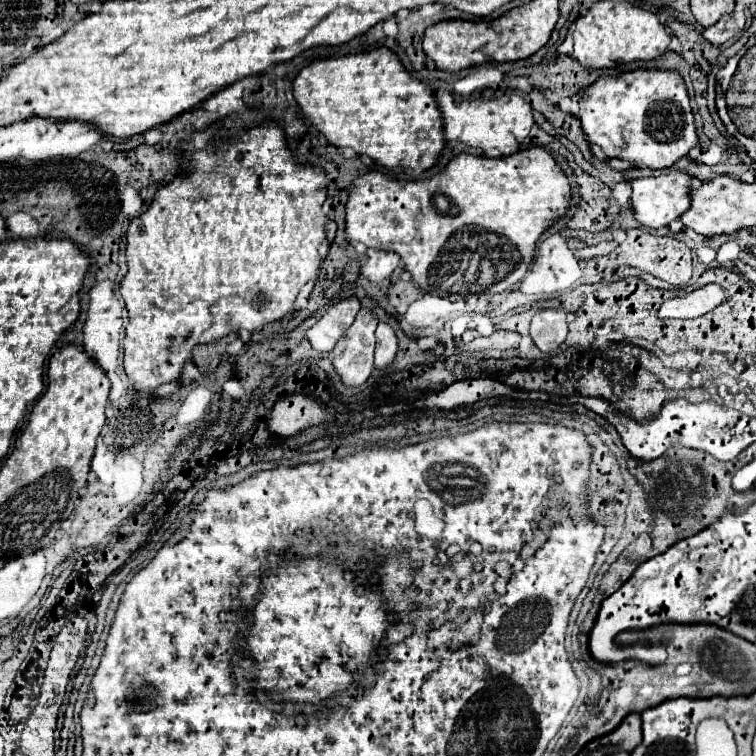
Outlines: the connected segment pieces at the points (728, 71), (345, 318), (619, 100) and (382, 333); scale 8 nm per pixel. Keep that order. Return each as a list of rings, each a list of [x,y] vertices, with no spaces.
[[[744,47],[742,51],[738,51],[732,59],[728,59],[728,63],[718,71],[718,75],[716,75],[716,79],[718,79],[718,89],[716,89],[716,91],[722,91],[722,95],[728,91],[730,79],[732,79],[732,75],[734,75],[734,67],[738,67],[738,59],[740,59],[744,53],[746,53],[746,47]]]
[[[358,297],[340,299],[334,305],[330,305],[322,313],[322,317],[306,331],[306,337],[312,343],[312,347],[316,351],[324,351],[324,353],[332,351],[334,345],[338,343],[338,339],[346,333],[346,329],[354,321],[358,309],[360,309]]]
[[[638,69],[638,71],[624,73],[620,77],[602,75],[590,87],[580,91],[578,119],[582,123],[582,131],[586,133],[586,139],[602,147],[606,157],[626,159],[630,163],[640,163],[642,167],[650,167],[650,169],[672,167],[680,157],[688,155],[688,151],[698,143],[686,85],[676,71]]]
[[[378,323],[376,329],[376,357],[374,357],[374,367],[386,367],[394,361],[398,349],[398,339],[396,331],[388,323]]]

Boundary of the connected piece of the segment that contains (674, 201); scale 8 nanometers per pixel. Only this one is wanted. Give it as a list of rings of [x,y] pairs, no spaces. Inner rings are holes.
[[[668,171],[662,173],[658,177],[642,177],[642,179],[634,179],[630,181],[632,185],[632,211],[636,221],[640,221],[644,227],[666,227],[670,221],[678,219],[684,211],[688,211],[690,207],[690,189],[686,187],[686,183],[690,181],[690,177],[682,171]]]

